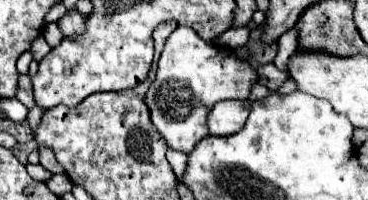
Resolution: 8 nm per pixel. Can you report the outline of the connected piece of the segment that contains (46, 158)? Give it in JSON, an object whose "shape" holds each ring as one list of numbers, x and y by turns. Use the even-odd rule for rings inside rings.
{"shape":[[42,147,42,149,38,149,38,153,40,153,40,165,44,167,44,169,48,169,50,173,64,173,64,167,54,159,54,153,52,151,46,151,46,147]]}

